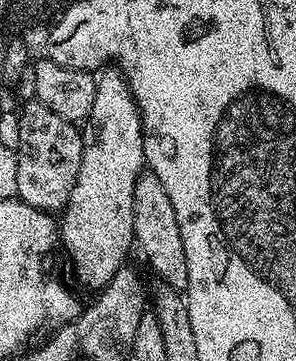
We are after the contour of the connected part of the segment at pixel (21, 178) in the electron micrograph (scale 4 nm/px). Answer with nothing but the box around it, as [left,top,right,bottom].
[16,100,82,212]

